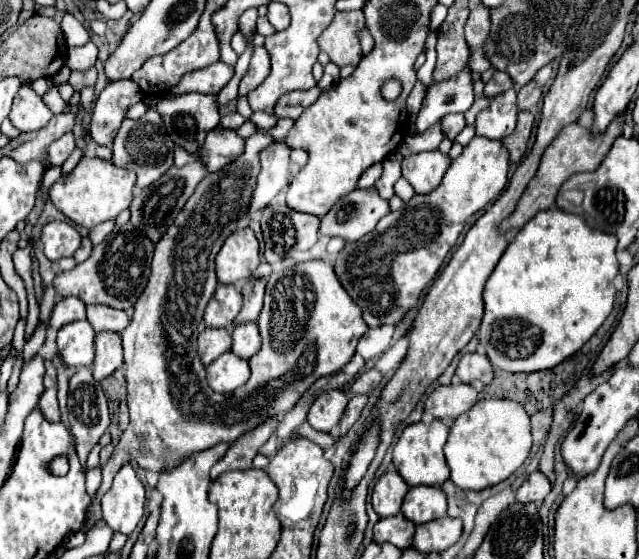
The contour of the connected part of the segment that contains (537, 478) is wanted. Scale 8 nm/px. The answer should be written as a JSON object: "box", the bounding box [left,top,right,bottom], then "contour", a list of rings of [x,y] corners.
{"box":[516,471,550,507],"contour":[[[534,471],[522,483],[522,487],[516,491],[516,501],[518,503],[536,503],[540,507],[544,503],[544,499],[546,499],[548,493],[550,493],[548,479],[540,471]]]}

